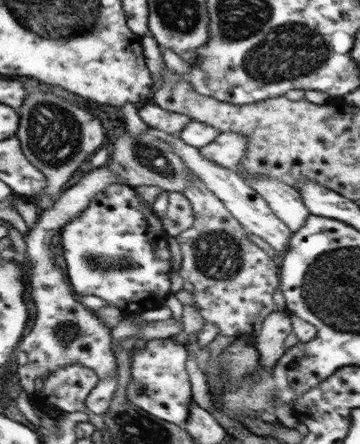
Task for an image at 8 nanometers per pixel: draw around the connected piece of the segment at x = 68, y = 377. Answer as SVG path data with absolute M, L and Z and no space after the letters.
M71 363L42 378L38 389L30 396L34 406L58 418L65 413L86 410L86 398L100 378L82 364Z

